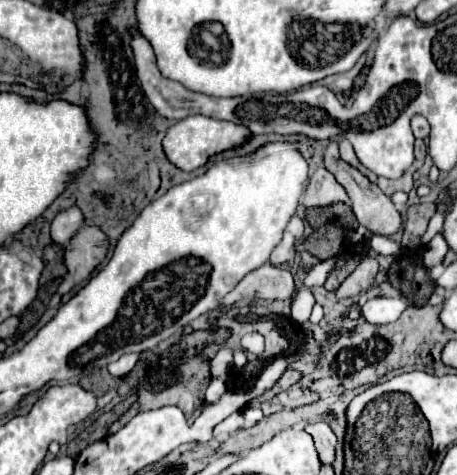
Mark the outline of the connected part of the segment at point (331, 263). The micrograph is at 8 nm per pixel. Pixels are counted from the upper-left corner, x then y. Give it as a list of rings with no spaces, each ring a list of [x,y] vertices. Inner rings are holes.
[[[337,256],[329,258],[329,260],[321,260],[317,266],[311,268],[311,272],[309,272],[307,278],[305,278],[305,284],[307,284],[309,288],[321,288],[321,286],[325,284],[327,276],[331,274],[331,270],[337,268],[337,262],[339,262]]]

